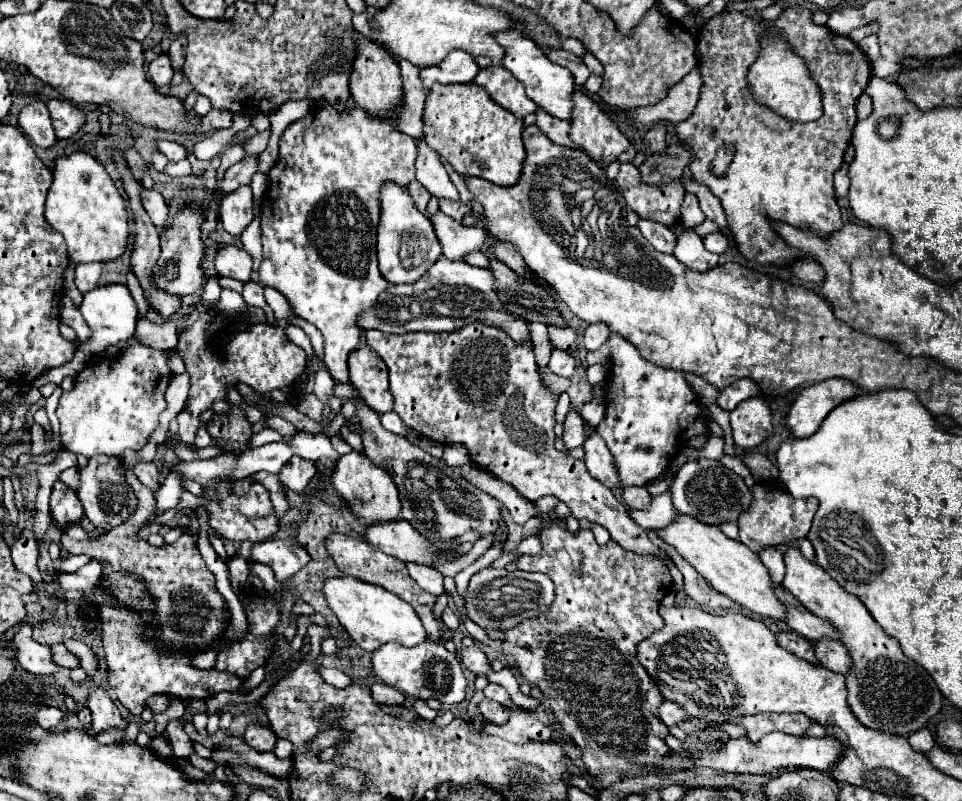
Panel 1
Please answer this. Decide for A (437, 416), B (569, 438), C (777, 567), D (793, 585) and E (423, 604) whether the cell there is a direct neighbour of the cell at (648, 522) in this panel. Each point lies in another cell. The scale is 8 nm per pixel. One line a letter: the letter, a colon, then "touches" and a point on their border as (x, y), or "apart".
A: touches (634, 521)
B: apart
C: apart
D: apart
E: apart

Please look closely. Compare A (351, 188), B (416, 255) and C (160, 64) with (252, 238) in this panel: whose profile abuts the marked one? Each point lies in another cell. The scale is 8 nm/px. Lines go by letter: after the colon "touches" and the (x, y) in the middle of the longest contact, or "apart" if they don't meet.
A: touches (260, 242)
B: apart
C: apart

